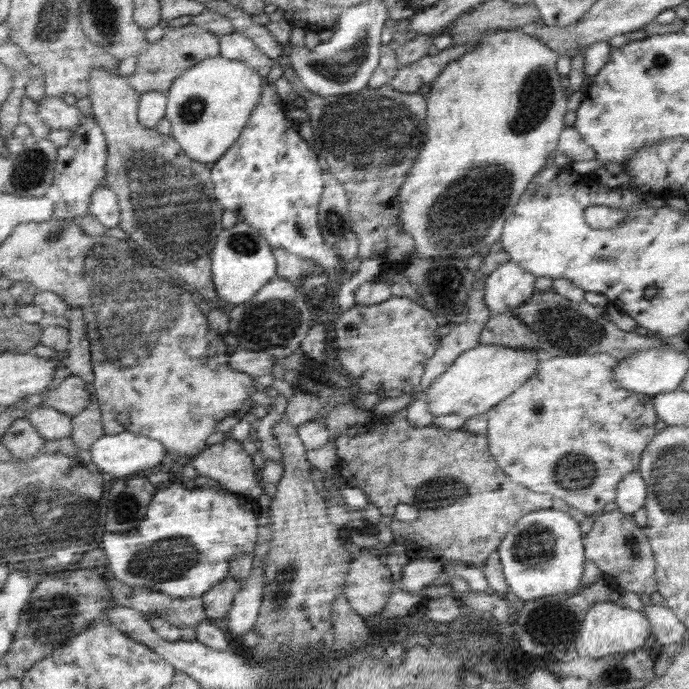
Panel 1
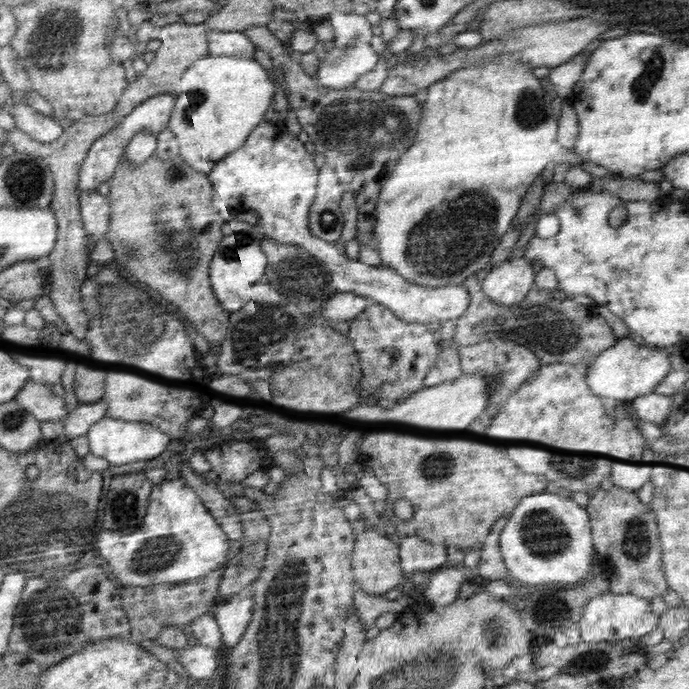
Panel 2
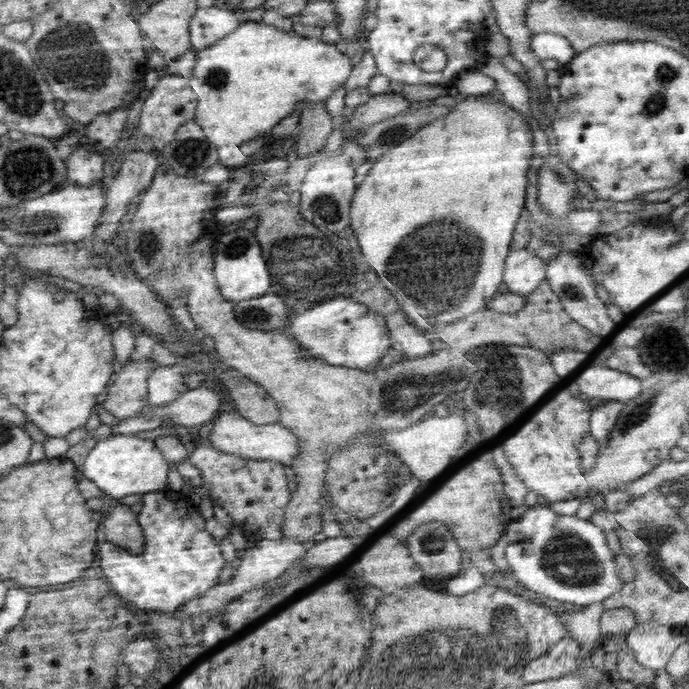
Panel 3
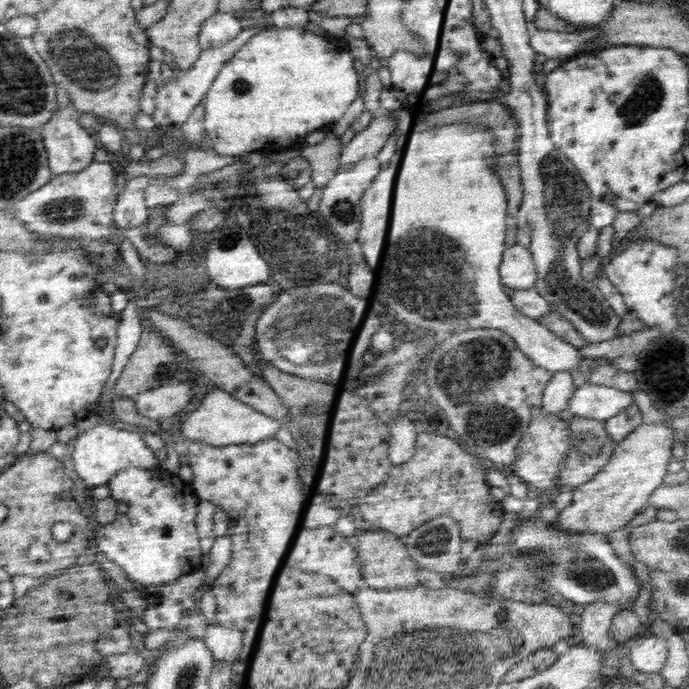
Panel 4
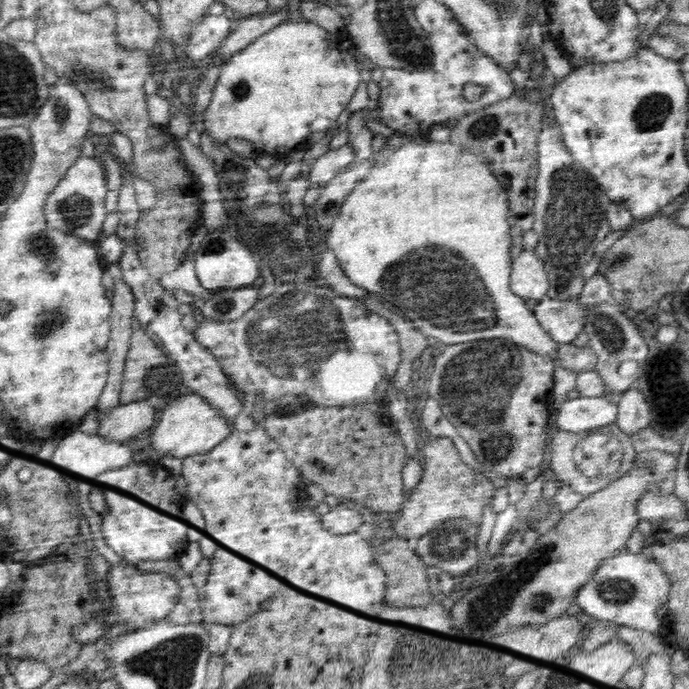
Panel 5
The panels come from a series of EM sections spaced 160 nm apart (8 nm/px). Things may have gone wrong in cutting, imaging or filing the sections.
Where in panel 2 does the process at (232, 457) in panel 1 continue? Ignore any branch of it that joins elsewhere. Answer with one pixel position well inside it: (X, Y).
(234, 462)

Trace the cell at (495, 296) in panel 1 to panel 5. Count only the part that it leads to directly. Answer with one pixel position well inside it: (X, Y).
(531, 280)

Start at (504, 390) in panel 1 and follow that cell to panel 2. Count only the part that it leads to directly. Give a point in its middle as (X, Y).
(454, 408)

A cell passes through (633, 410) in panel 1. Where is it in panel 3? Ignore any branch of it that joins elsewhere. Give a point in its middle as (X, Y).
(553, 455)

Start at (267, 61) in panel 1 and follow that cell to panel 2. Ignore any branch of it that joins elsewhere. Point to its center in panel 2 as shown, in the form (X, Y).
(221, 44)

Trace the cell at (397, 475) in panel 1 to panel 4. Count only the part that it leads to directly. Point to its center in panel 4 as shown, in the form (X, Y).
(444, 478)

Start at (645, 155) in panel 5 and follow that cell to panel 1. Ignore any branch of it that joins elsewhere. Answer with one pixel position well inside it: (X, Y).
(666, 86)

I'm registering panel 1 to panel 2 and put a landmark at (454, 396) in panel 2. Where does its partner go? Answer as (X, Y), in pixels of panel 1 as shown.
(459, 384)

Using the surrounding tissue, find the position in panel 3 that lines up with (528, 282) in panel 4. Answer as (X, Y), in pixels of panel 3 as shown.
(539, 287)

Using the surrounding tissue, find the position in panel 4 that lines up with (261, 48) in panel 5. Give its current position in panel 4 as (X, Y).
(270, 48)

